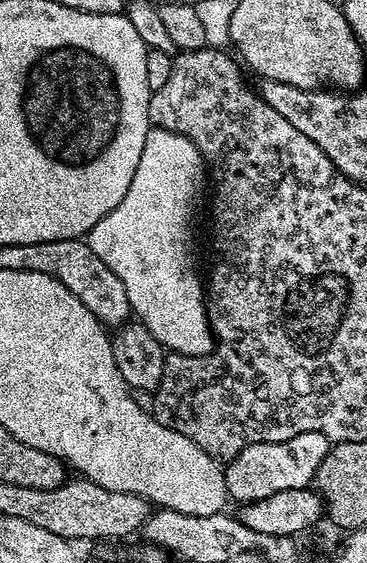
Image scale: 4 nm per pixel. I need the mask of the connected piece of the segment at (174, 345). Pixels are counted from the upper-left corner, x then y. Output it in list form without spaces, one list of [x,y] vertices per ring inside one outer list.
[[[153,126],[146,137],[146,145],[142,145],[142,157],[138,157],[138,169],[134,169],[134,181],[130,181],[130,189],[126,189],[126,197],[122,197],[122,201],[118,201],[118,205],[114,205],[114,209],[110,209],[110,213],[106,213],[106,217],[102,217],[102,221],[98,221],[98,225],[94,225],[88,230],[86,236],[86,242],[90,245],[90,249],[94,249],[94,253],[98,253],[98,257],[102,257],[102,261],[106,261],[106,265],[110,265],[110,269],[114,269],[118,281],[122,281],[122,286],[126,289],[126,297],[130,297],[133,316],[143,323],[146,329],[150,329],[152,336],[162,346],[169,352],[178,355],[205,355],[210,353],[214,346],[212,327],[208,324],[206,287],[202,282],[202,275],[196,272],[196,251],[192,248],[192,210],[196,207],[196,194],[199,193],[203,183],[205,186],[206,164],[200,151],[194,145],[194,141],[190,141],[184,135]]]

